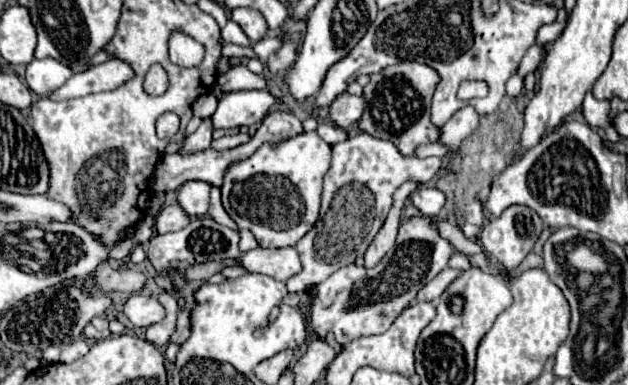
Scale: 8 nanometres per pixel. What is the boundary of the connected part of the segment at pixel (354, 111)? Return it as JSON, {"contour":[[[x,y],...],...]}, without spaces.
{"contour":[[[343,93],[331,103],[329,119],[335,125],[339,125],[341,129],[349,129],[351,125],[355,125],[359,121],[359,117],[363,115],[363,109],[365,109],[365,97],[355,97],[355,95]]]}

